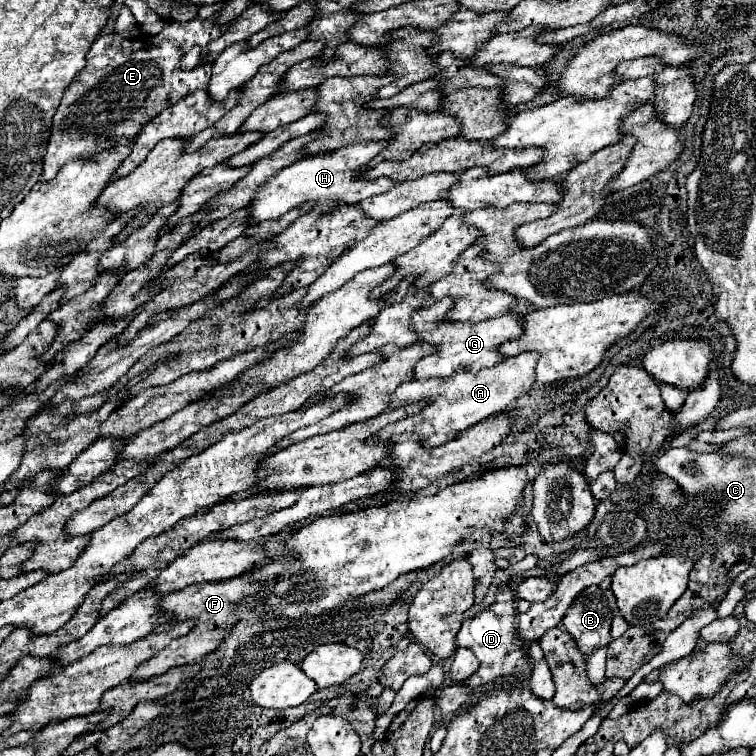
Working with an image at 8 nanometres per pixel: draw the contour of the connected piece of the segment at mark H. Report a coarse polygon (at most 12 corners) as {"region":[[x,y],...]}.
{"region":[[363,141],[297,161],[251,201],[251,223],[315,201],[359,201],[397,185],[363,179],[387,147]]}

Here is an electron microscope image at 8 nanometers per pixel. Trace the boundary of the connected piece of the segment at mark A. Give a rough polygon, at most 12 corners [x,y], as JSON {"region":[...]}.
{"region":[[539,353],[477,373],[403,383],[393,407],[433,399],[371,441],[417,431],[425,447],[507,411],[535,385]]}

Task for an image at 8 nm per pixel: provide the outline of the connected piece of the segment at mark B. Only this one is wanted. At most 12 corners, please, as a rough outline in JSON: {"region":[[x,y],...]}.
{"region":[[585,589],[563,625],[581,653],[611,643],[619,613],[615,595]]}

